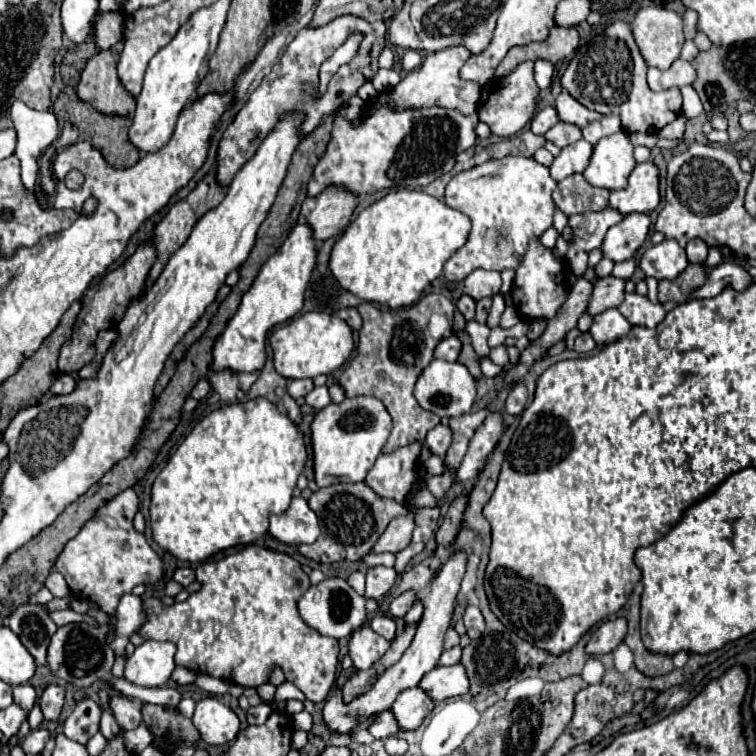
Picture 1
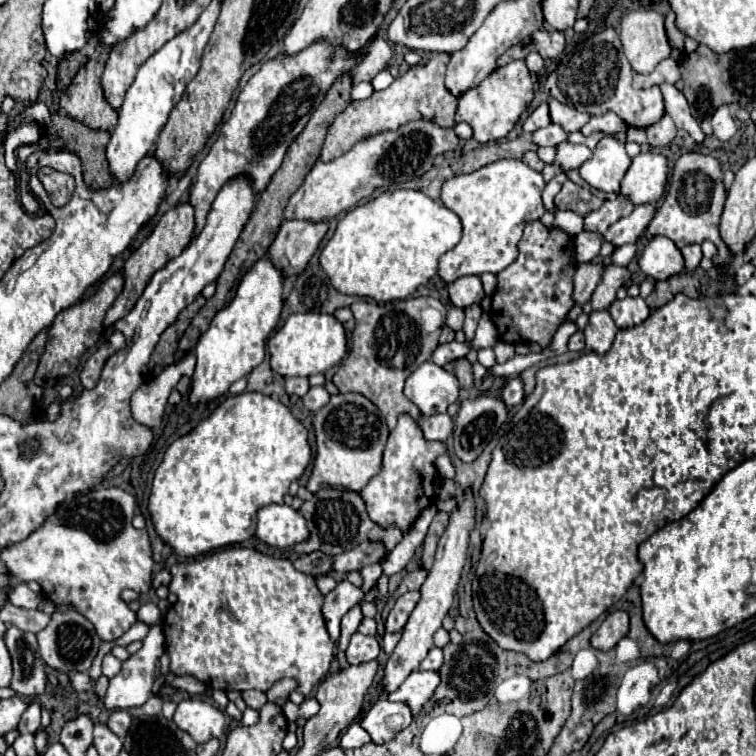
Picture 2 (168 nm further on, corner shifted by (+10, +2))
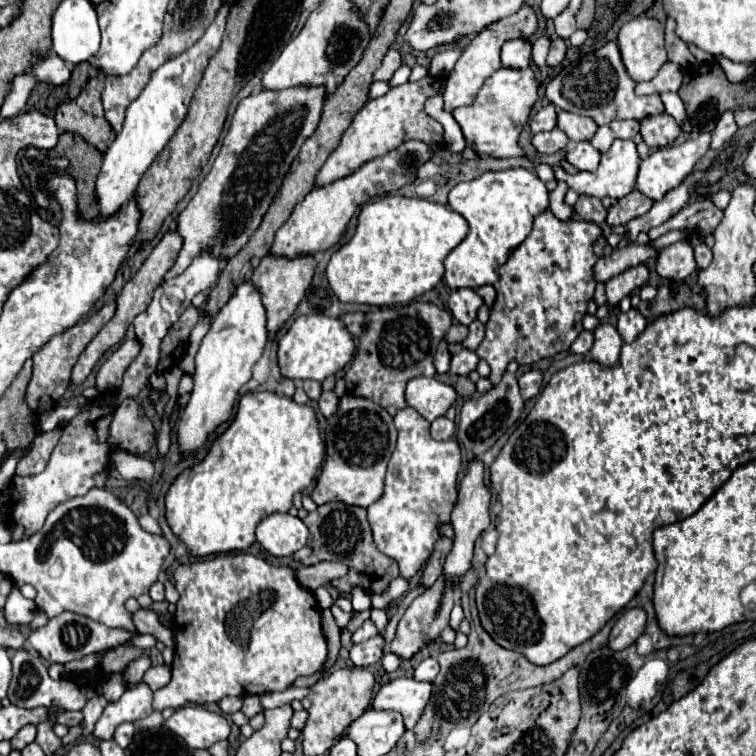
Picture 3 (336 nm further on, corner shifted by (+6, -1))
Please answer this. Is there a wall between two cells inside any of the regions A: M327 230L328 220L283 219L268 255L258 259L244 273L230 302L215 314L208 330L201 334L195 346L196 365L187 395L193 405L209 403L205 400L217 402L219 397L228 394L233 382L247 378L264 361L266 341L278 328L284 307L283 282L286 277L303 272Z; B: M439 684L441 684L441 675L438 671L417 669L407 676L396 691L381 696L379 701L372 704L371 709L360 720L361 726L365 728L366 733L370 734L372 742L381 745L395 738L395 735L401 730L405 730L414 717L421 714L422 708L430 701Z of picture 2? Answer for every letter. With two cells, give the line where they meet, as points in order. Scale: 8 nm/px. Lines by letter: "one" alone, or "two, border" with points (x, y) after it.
A: two, border (268, 255), (268, 258), (282, 271), (285, 277)
B: two, border (384, 696), (393, 701), (403, 701), (415, 715)

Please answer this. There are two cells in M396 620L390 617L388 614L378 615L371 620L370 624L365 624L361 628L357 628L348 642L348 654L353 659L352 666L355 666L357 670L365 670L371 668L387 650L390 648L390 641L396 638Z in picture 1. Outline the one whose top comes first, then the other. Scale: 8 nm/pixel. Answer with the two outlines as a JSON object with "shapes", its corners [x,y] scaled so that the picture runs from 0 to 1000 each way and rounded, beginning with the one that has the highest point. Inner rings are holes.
{"shapes":[[[[513,812],[500,813],[491,820],[491,824],[487,825],[493,835],[507,841],[507,845],[513,848],[520,848],[524,844],[524,820],[516,816]]],[[[483,824],[464,839],[460,852],[460,865],[467,872],[466,881],[472,886],[483,888],[516,857],[516,848],[507,845],[507,841],[499,839]]]]}

